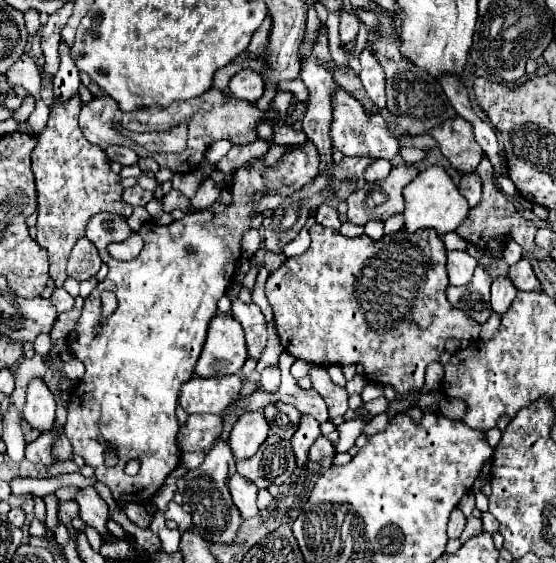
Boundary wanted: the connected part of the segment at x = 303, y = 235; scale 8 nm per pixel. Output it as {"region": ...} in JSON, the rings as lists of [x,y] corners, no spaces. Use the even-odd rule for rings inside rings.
{"region":[[[303,228],[303,230],[297,234],[297,238],[285,246],[285,254],[297,256],[297,254],[301,254],[307,246],[309,246],[309,230]]]}

